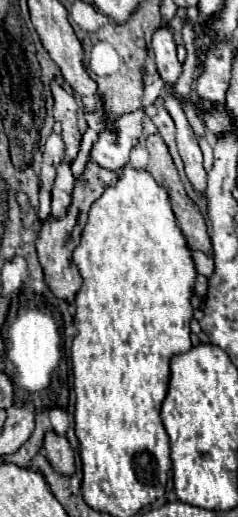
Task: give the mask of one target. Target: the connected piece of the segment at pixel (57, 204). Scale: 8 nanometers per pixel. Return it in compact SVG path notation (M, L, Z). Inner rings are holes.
M62 161L56 169L56 181L52 187L52 215L62 217L66 213L66 207L72 201L72 187L74 187L74 175L70 169L70 163Z

